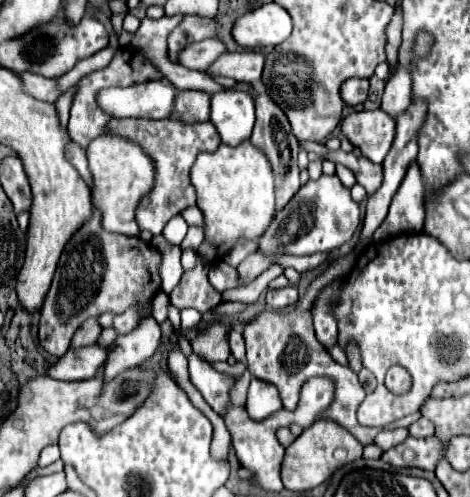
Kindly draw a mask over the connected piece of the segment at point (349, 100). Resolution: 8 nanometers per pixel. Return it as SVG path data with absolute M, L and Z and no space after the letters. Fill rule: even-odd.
M349 78L341 86L341 98L349 106L361 104L369 94L369 80L367 78Z

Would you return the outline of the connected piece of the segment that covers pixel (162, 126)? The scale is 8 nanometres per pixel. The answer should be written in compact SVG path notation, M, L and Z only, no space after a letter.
M111 118L109 128L111 128L109 136L121 136L121 138L141 144L141 148L145 148L145 152L149 152L149 156L153 160L157 180L155 180L149 196L145 196L145 200L141 200L141 204L137 206L137 224L141 230L149 230L153 236L161 234L161 230L173 216L181 214L187 206L195 204L195 188L189 178L191 166L195 164L197 154L213 152L221 144L221 138L211 122L185 124L185 122L177 122L177 120L169 120L169 118L165 118L165 120Z

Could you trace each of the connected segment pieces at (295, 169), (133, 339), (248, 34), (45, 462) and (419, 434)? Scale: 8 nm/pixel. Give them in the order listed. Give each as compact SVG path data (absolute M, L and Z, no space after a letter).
M259 94L255 98L255 106L257 106L257 122L253 128L253 138L251 144L261 148L265 152L265 156L269 156L269 164L273 168L273 176L275 176L275 202L277 202L277 212L283 210L283 206L295 196L295 192L299 190L299 166L297 166L297 152L299 152L299 144L297 138L291 132L289 120L283 114L283 110L267 96L267 94Z
M145 318L133 332L119 336L107 348L107 376L123 372L127 366L137 366L149 360L161 342L161 328L155 318Z
M269 2L239 16L231 28L231 34L239 46L265 48L287 40L291 28L293 24L287 10L275 2Z
M49 446L41 452L41 458L39 458L39 466L49 466L53 464L55 460L59 460L59 446Z
M419 418L415 424L409 426L409 434L415 436L415 438L427 438L427 436L433 436L435 434L435 428L433 428L433 422L429 422L429 418Z

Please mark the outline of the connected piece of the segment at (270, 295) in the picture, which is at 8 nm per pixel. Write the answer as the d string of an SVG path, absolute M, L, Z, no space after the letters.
M287 286L287 288L281 288L281 290L269 290L267 292L267 306L271 310L283 310L287 306L297 304L297 300L299 300L297 286Z

